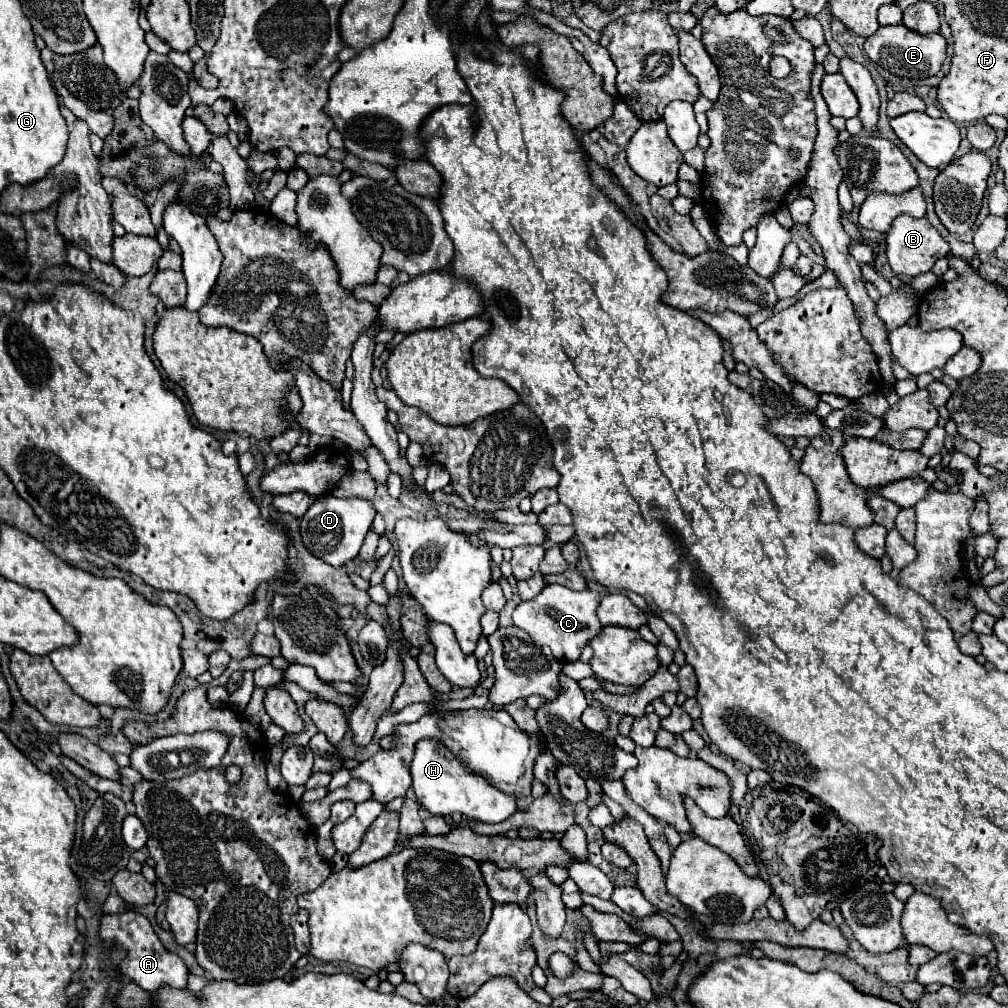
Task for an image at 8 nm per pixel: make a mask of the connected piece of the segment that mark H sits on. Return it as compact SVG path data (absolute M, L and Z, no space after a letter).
M421 739L415 743L411 777L411 789L415 791L415 797L427 807L431 815L465 815L481 823L499 823L511 817L517 809L515 797L495 789L481 775L471 775L471 771L467 771L463 763L459 763L459 759L455 759L455 755L443 747L443 743L435 743L435 739Z

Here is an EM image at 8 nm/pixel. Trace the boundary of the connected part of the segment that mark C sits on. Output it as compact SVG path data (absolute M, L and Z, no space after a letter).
M545 585L545 589L531 601L519 603L513 613L513 623L529 633L535 643L549 647L553 657L561 663L577 661L583 647L601 631L601 623L595 615L599 605L599 595L595 591L571 591L561 585Z

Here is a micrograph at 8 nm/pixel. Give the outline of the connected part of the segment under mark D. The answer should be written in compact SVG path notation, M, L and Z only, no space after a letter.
M333 495L317 499L301 517L301 539L309 553L333 567L341 567L359 555L363 539L371 529L375 507L363 499L337 499Z

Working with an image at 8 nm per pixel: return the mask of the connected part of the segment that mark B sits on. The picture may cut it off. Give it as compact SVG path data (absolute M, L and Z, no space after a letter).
M899 215L893 221L891 229L887 231L887 259L889 259L891 269L897 275L917 277L921 273L927 273L937 259L947 257L949 253L951 253L949 243L927 221L927 217L923 217L923 219L911 219L911 215Z

